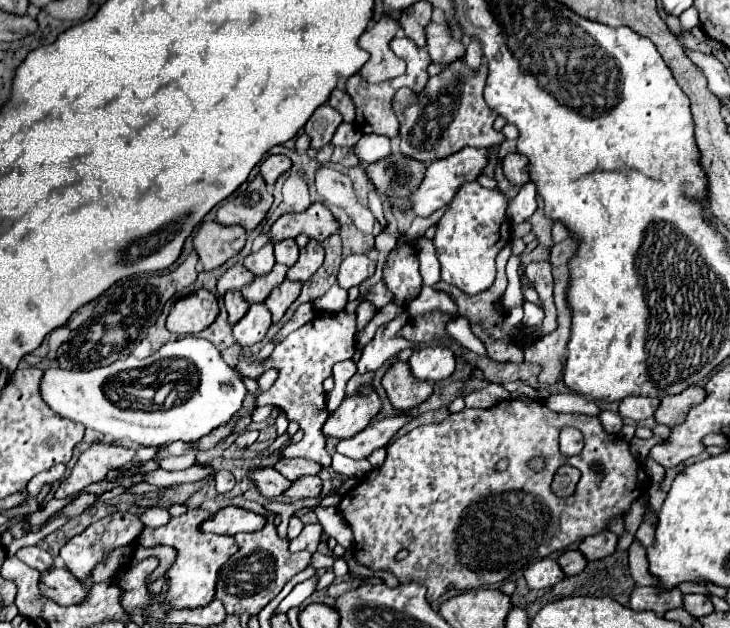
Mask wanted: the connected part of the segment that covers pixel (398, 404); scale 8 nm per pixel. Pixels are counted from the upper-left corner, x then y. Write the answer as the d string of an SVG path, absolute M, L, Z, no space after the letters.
M393 360L383 376L383 388L397 410L413 410L433 394L433 386L425 380L417 380L411 368L403 360Z

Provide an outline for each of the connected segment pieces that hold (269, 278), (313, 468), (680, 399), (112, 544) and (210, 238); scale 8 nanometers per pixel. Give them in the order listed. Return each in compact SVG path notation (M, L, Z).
M275 264L269 274L265 274L265 276L255 276L255 280L253 280L251 284L247 284L245 290L243 290L245 300L247 300L249 304L253 304L253 302L263 302L263 300L269 296L269 292L271 292L277 284L281 284L281 280L285 280L285 274L287 274L287 266L285 266L285 264Z
M281 458L275 464L275 470L279 470L287 480L295 482L303 476L317 476L321 472L321 464L313 460L303 460L303 458Z
M691 386L675 396L663 396L663 400L655 412L655 420L657 420L657 424L673 428L685 420L689 408L701 404L703 400L705 400L705 390L701 386Z
M113 512L111 516L105 516L103 520L97 520L93 522L81 536L75 536L73 540L69 540L63 548L61 548L61 558L65 560L69 572L87 582L89 576L91 576L91 570L103 562L109 554L109 550L117 548L117 546L129 546L143 530L143 524L141 520L135 516L135 514L129 514L129 512Z
M203 222L193 236L193 248L205 270L213 270L237 256L245 246L245 230L239 226L221 226L217 222Z

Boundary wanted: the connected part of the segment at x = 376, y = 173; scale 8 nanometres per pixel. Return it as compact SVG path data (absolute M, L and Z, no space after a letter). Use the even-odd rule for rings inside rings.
M393 150L389 156L369 164L365 168L365 176L383 200L397 210L407 210L411 206L409 196L419 188L425 170L425 162Z

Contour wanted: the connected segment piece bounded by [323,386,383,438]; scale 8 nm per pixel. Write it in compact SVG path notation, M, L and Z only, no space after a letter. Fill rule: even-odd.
M365 386L355 396L345 396L341 406L327 418L323 432L325 436L335 438L351 438L379 414L381 398L377 396L375 388Z

